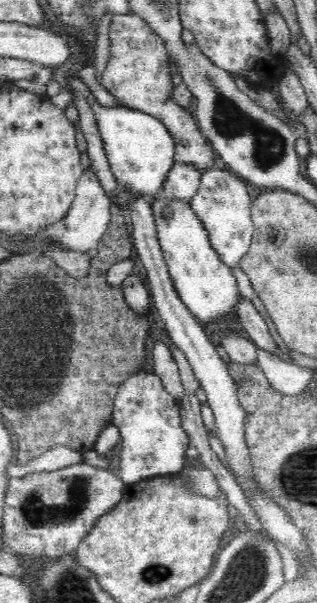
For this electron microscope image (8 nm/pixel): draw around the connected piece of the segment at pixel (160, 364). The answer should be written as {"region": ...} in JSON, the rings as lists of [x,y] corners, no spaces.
{"region":[[[160,339],[153,343],[150,369],[160,377],[164,388],[166,388],[174,400],[180,404],[181,399],[184,397],[185,389],[179,376],[179,367],[170,348]]]}

